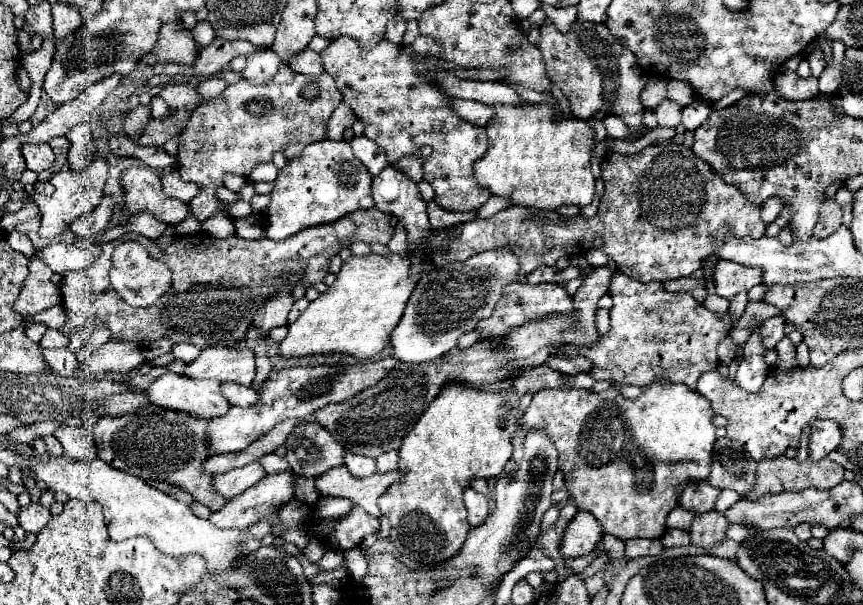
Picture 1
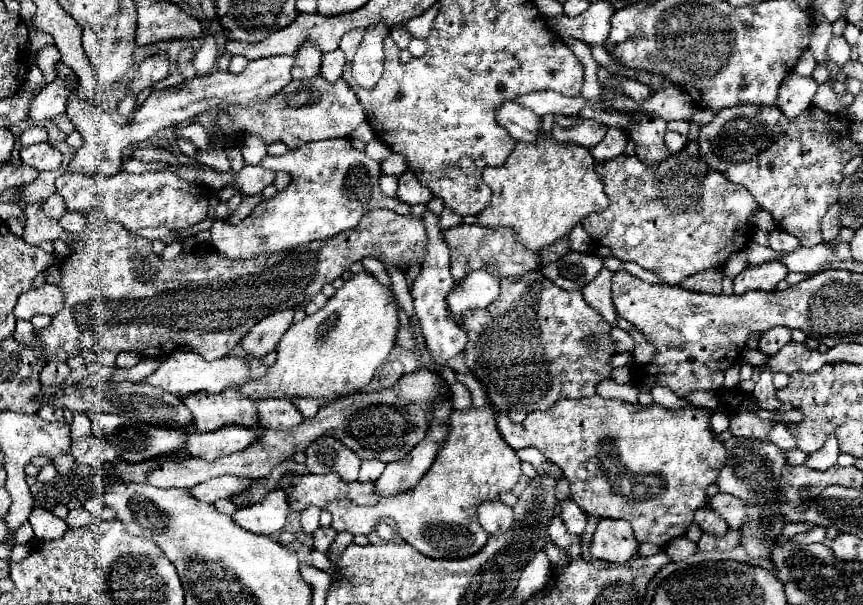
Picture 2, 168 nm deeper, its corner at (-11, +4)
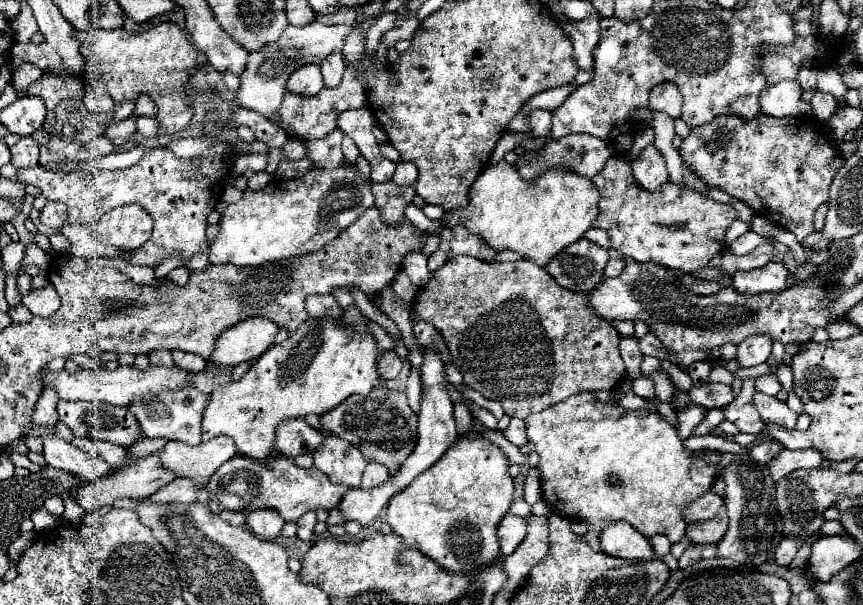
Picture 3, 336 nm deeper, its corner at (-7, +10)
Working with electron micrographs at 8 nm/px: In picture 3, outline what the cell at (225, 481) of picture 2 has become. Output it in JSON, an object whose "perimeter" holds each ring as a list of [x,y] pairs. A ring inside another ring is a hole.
{"perimeter":[[[177,478],[175,482],[163,486],[159,492],[155,492],[151,496],[151,500],[153,502],[163,502],[163,504],[171,504],[171,502],[193,504],[193,502],[197,502],[197,496],[199,496],[199,484],[195,484],[195,480]]]}

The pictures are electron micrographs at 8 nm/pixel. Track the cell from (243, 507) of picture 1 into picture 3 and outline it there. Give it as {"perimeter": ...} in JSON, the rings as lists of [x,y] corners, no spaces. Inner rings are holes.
{"perimeter":[[[255,510],[255,514],[247,518],[247,528],[253,530],[263,540],[277,538],[283,526],[285,526],[283,518],[279,518],[279,514],[275,514],[273,510]]]}

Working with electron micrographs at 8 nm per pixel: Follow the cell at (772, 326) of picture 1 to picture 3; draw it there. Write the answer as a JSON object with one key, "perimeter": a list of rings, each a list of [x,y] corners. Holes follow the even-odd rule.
{"perimeter":[[[755,334],[755,338],[745,338],[737,350],[737,362],[745,368],[763,364],[771,356],[771,348],[773,342],[771,338],[767,338],[767,334]]]}

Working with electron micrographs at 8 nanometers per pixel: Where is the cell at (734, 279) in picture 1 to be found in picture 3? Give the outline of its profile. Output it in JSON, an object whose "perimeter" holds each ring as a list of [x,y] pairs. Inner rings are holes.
{"perimeter":[[[767,262],[763,268],[735,272],[733,288],[741,294],[759,294],[759,292],[779,292],[787,288],[789,270],[783,262]]]}

